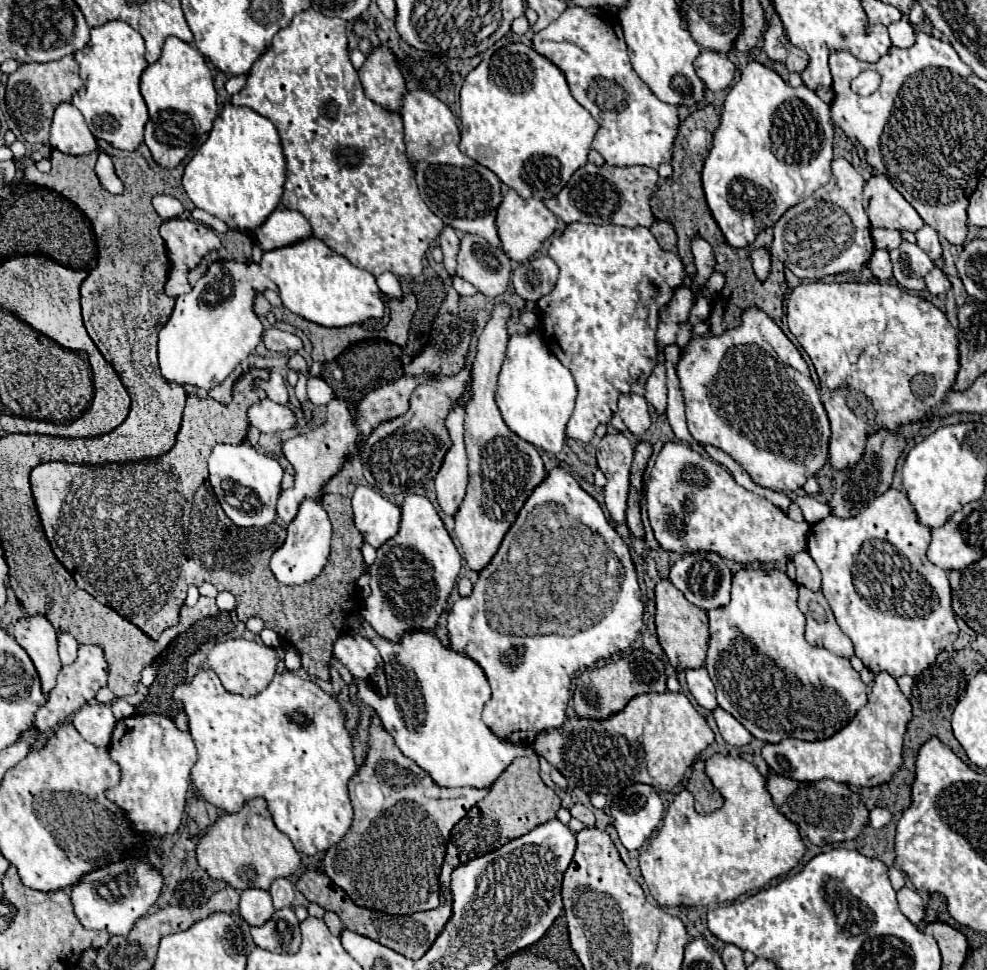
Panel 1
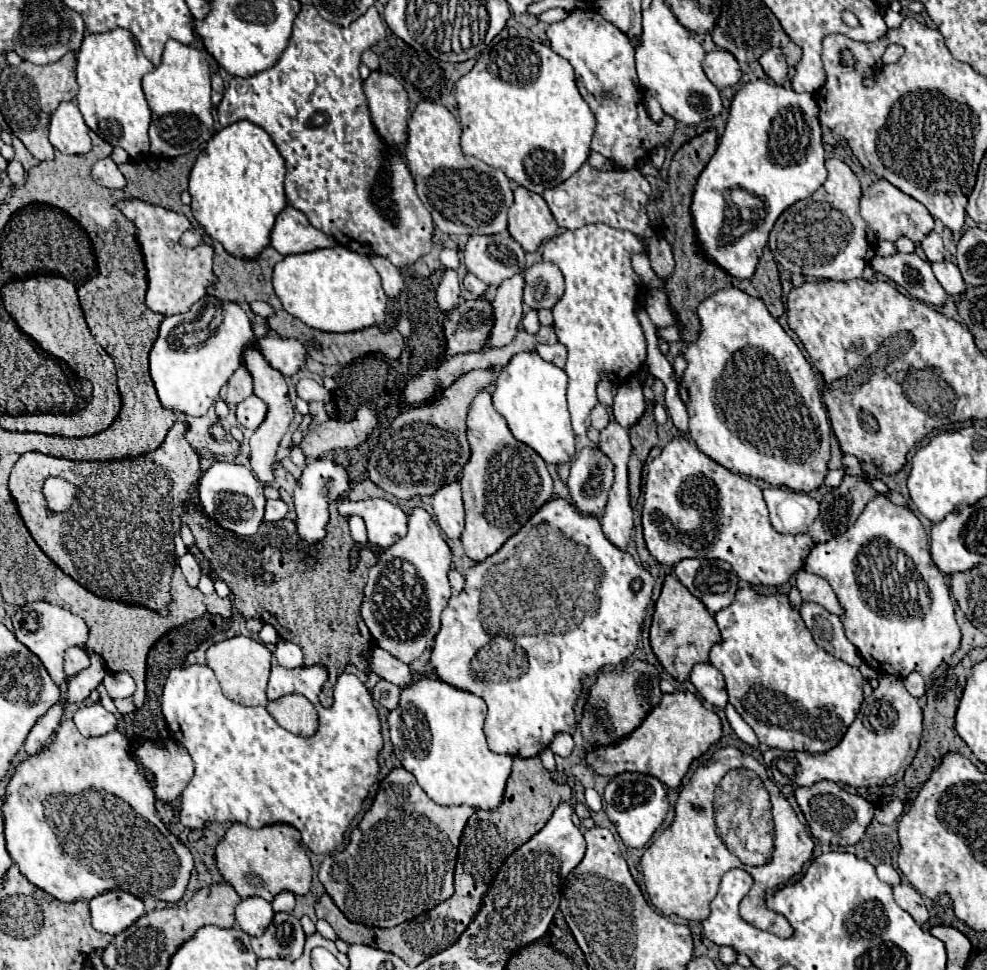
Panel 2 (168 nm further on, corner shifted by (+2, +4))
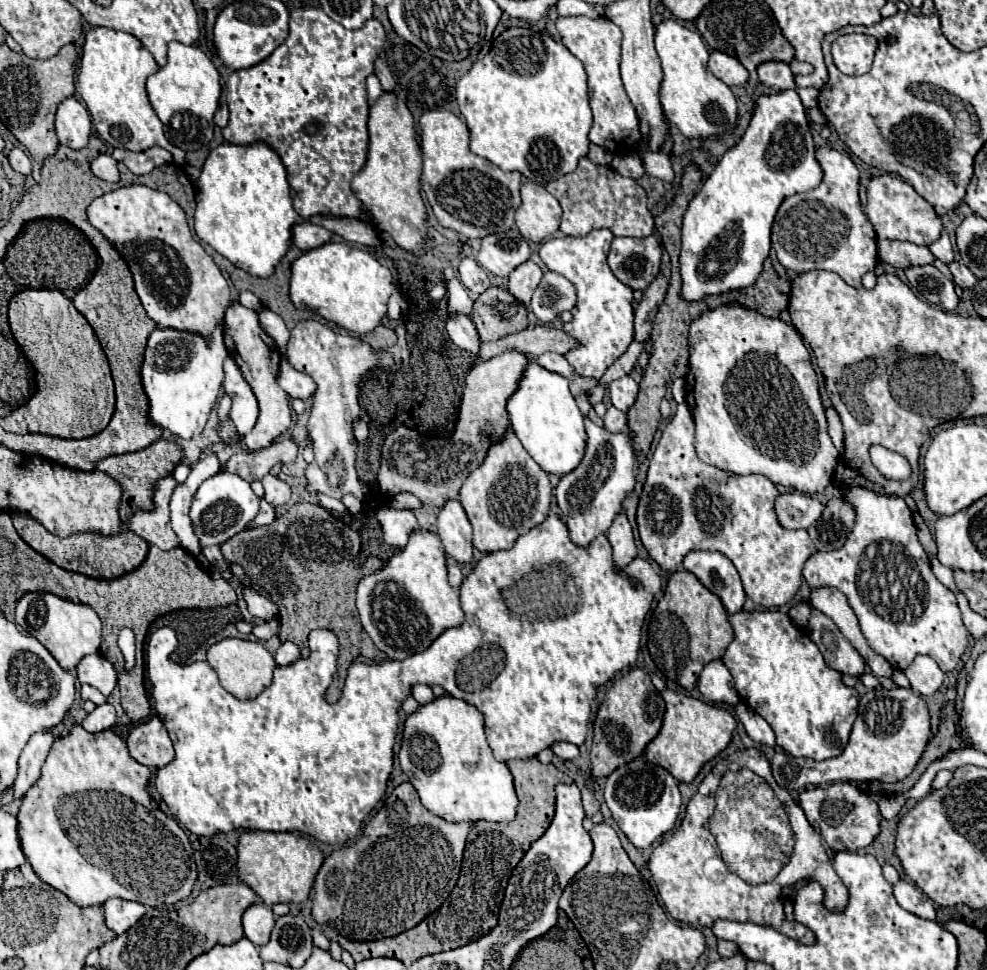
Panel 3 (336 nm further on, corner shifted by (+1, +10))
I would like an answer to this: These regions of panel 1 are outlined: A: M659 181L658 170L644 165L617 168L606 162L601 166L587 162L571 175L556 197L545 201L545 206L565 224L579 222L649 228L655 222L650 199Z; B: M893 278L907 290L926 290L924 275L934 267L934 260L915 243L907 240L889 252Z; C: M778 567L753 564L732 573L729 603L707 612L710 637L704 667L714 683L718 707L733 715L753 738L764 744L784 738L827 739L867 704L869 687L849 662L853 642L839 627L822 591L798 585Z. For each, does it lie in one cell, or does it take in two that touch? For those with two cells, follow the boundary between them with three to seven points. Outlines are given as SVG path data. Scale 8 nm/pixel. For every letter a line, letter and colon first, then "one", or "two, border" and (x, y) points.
A: one
B: one
C: two, border (798, 585), (797, 607), (805, 618), (803, 634), (806, 640), (848, 658)

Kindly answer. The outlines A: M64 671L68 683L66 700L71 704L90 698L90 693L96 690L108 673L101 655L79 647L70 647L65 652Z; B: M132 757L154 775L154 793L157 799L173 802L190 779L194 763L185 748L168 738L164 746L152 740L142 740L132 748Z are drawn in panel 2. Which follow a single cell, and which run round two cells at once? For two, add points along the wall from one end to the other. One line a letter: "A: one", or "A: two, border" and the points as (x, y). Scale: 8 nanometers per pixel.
A: two, border (87, 652), (88, 666), (72, 676), (66, 676)
B: one

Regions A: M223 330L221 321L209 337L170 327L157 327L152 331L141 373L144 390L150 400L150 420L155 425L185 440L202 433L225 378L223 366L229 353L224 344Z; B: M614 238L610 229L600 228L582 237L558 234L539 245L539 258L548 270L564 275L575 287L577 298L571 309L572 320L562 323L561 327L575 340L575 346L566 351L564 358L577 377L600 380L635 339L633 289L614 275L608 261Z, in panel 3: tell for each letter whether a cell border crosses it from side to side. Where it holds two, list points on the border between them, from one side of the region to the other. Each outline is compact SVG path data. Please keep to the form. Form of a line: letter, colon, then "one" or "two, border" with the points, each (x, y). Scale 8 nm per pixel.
A: one
B: one

